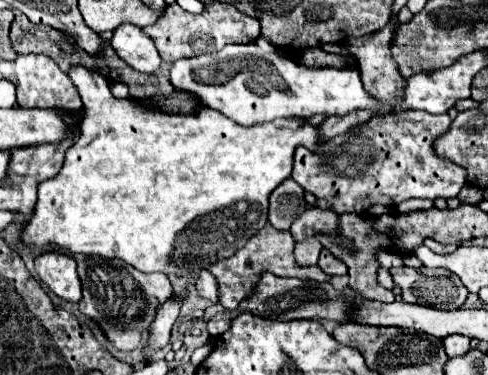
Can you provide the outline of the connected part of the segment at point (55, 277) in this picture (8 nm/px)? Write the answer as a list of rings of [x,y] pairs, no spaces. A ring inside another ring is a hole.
[[[45,252],[35,258],[35,270],[41,282],[61,300],[73,304],[81,300],[81,280],[77,276],[77,264],[71,256]]]

